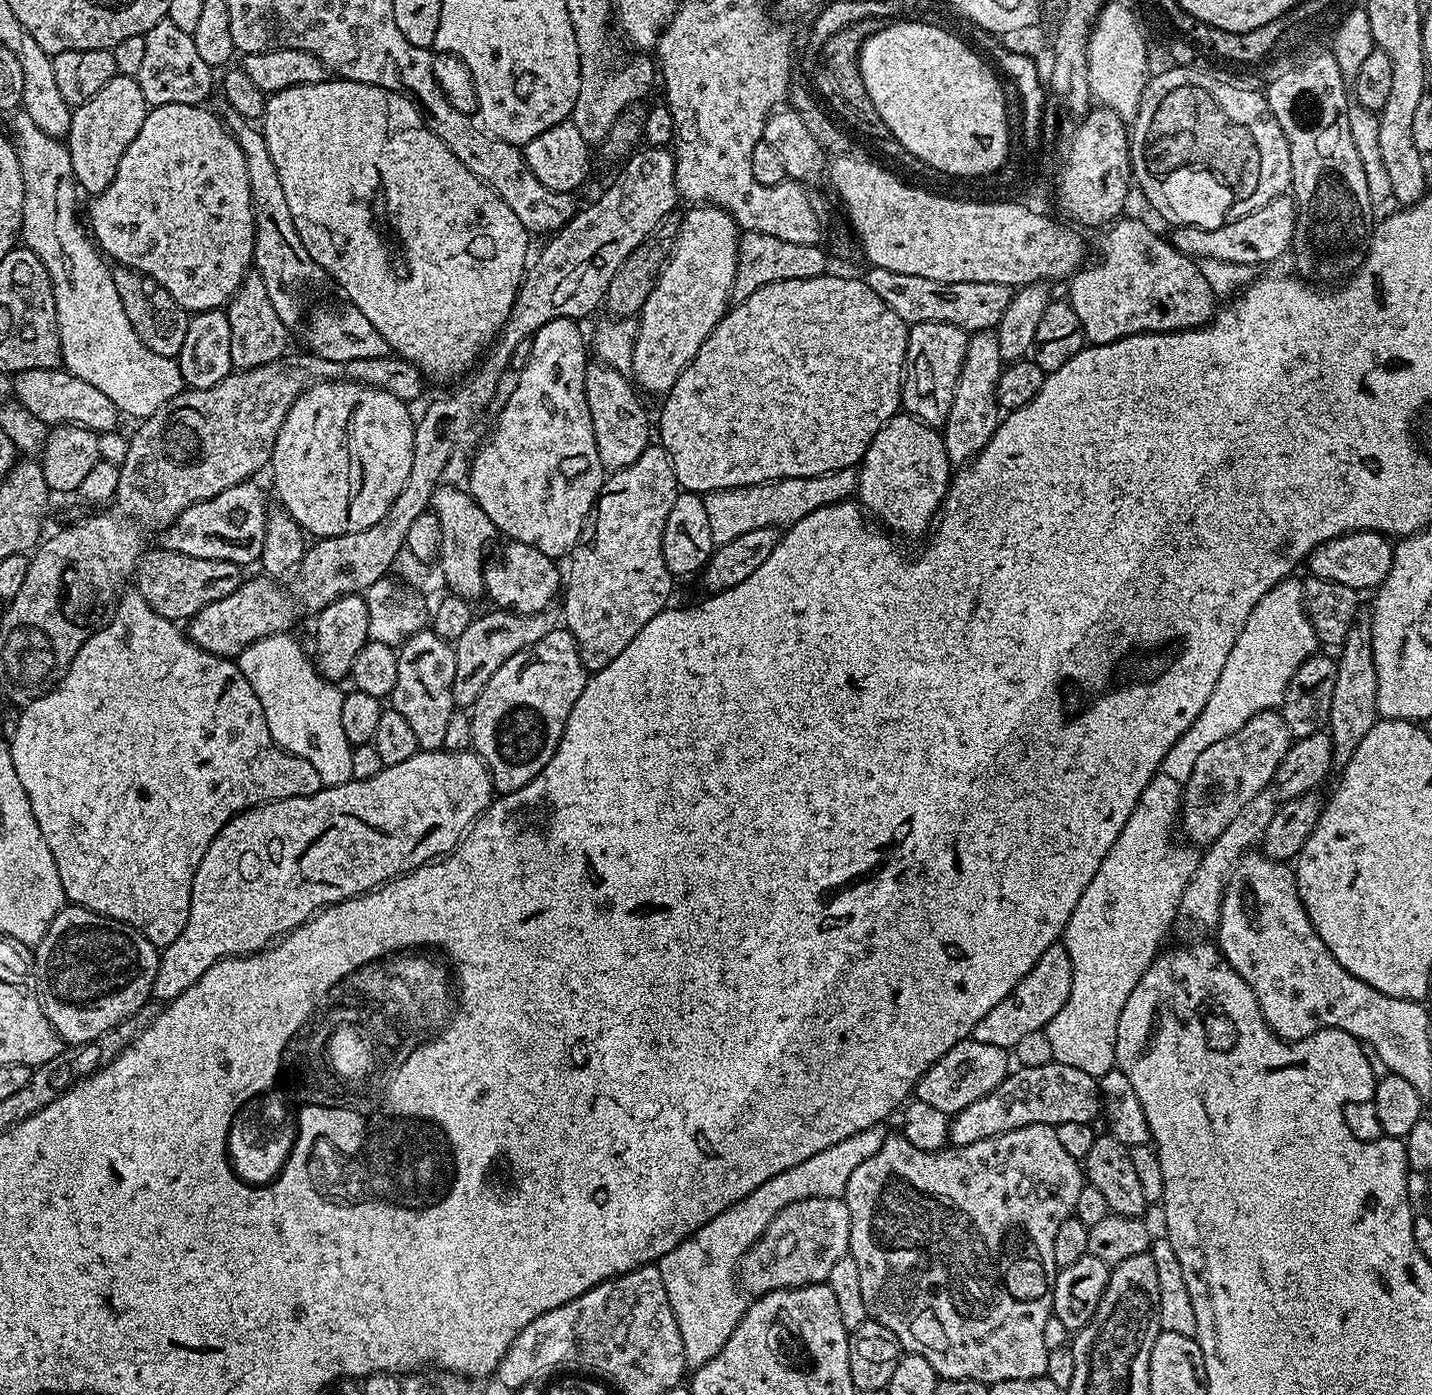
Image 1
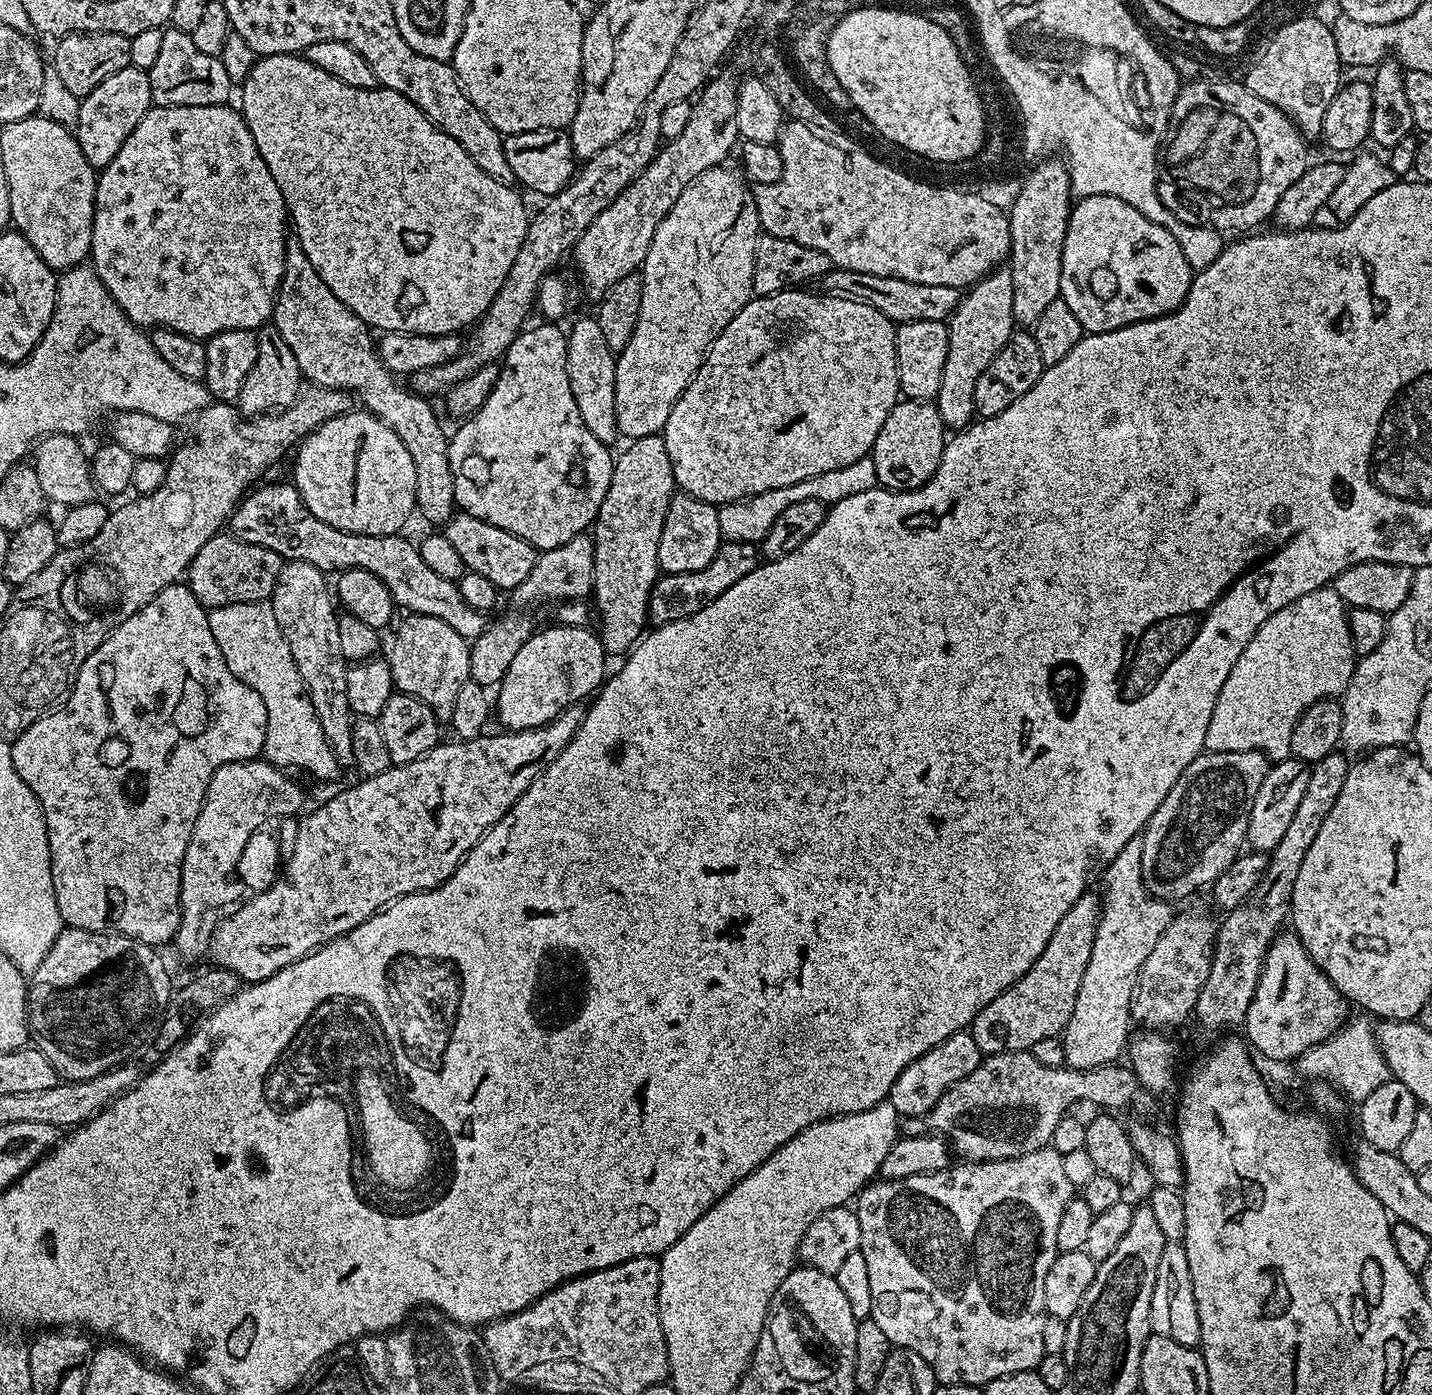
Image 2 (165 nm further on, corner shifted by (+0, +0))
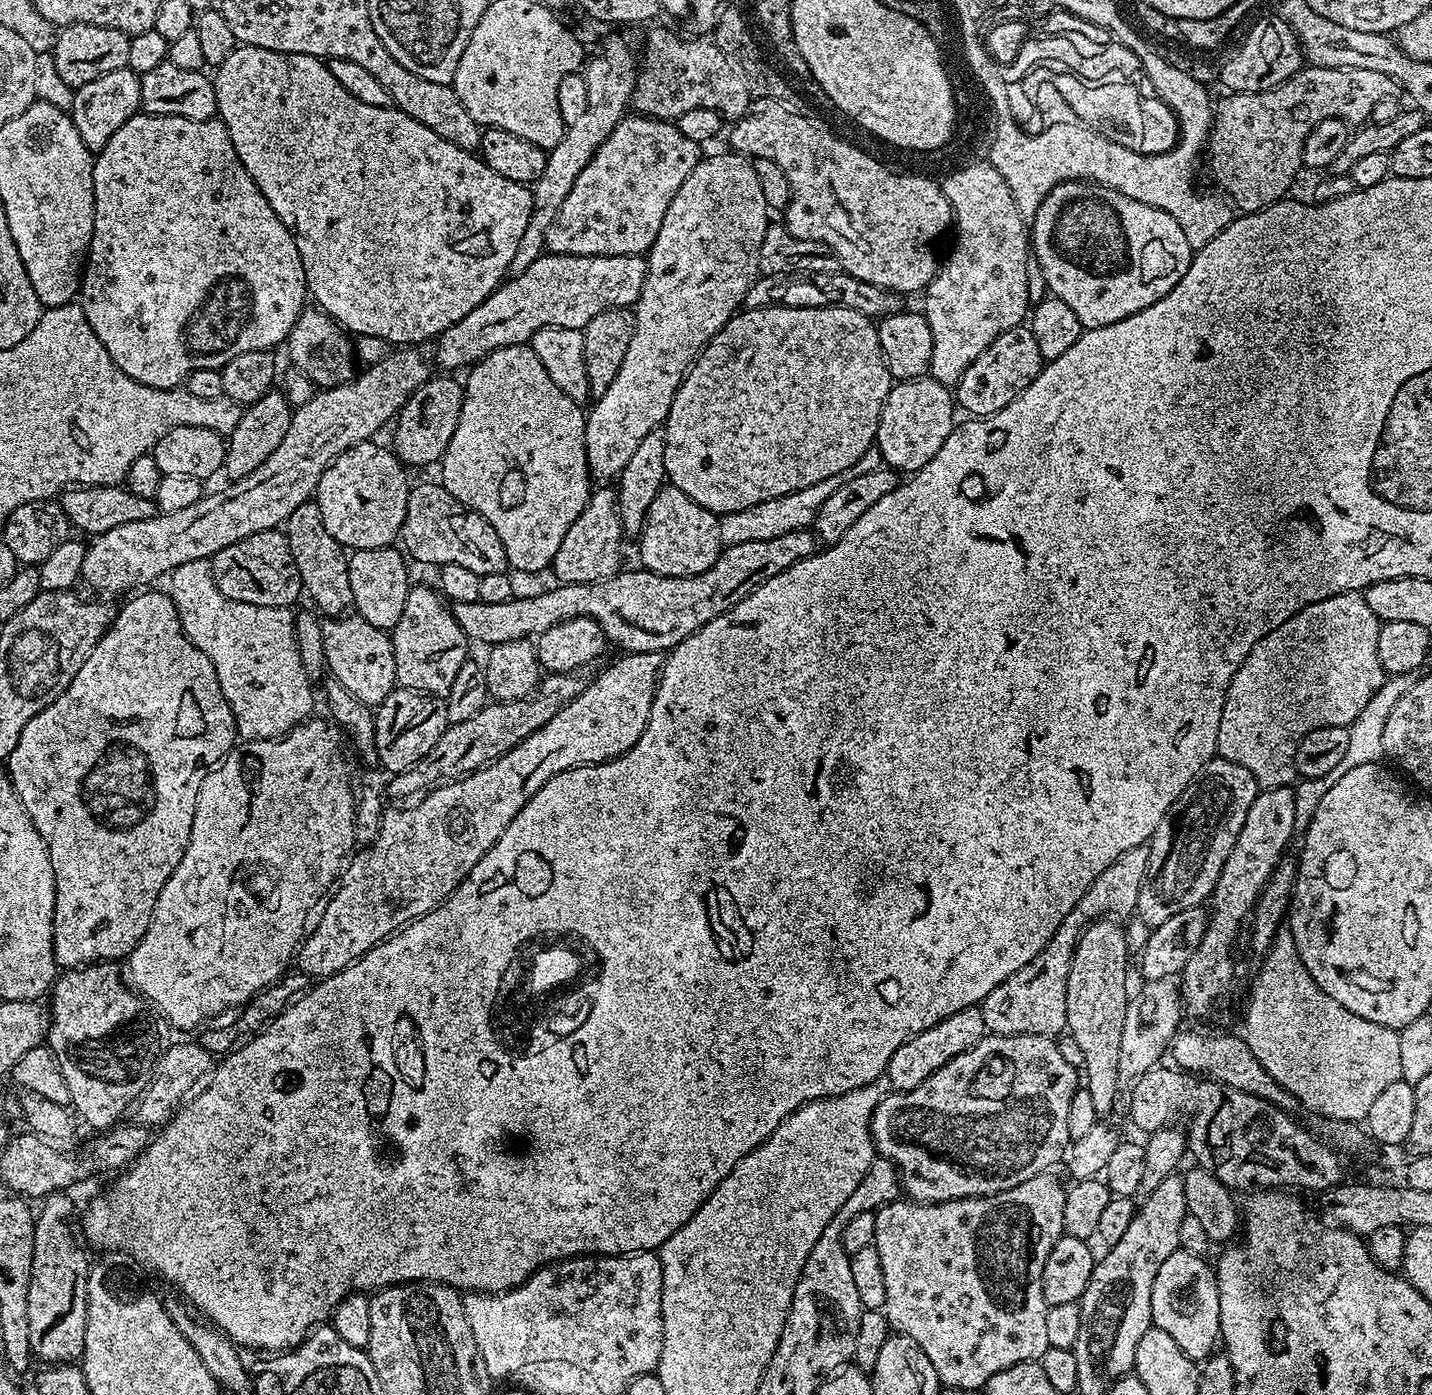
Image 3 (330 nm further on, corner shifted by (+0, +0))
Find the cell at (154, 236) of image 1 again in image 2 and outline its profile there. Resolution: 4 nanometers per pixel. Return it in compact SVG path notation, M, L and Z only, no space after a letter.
M215 104L214 106L170 106L169 108L153 106L148 109L147 114L142 118L142 122L138 122L138 126L134 126L134 134L130 134L130 138L126 138L126 142L122 142L122 150L118 150L118 154L114 154L114 162L107 164L99 173L96 181L96 209L94 210L94 218L92 219L90 264L91 267L96 269L98 278L104 283L106 290L114 298L116 305L128 315L128 321L131 324L136 325L141 330L155 330L159 327L169 328L172 332L180 332L184 336L192 337L197 342L204 342L209 337L218 335L222 331L259 330L271 321L272 307L276 304L276 294L280 291L280 279L282 278L282 270L284 269L284 242L286 239L284 224L286 228L286 209L284 199L282 198L282 190L278 190L278 182L274 182L274 178L270 174L270 170L266 166L262 154L258 154L258 146L254 146L254 134L250 134L243 115L235 107L229 106L228 104Z

